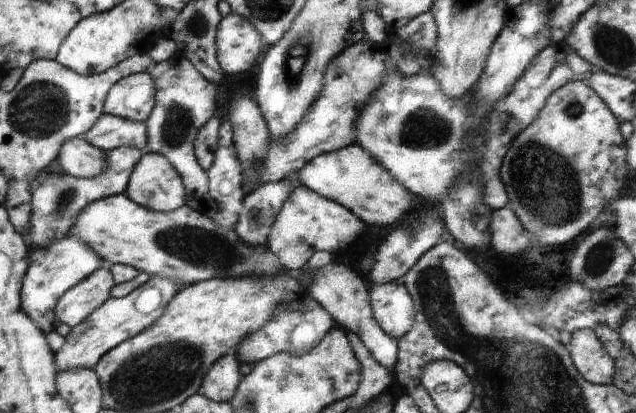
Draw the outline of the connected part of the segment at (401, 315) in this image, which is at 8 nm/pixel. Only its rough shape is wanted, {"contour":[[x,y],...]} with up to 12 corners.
{"contour":[[402,280],[369,282],[375,320],[396,341],[414,327]]}

